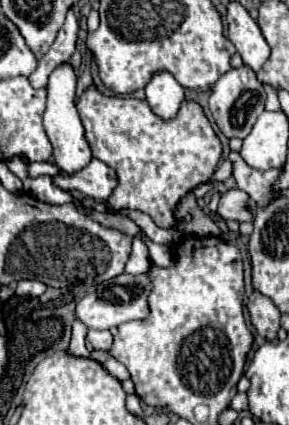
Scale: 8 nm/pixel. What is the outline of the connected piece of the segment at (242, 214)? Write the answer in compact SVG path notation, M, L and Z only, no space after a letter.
M234 188L222 194L218 204L218 214L224 220L236 220L236 222L252 222L254 214L250 212L250 198L246 192Z

